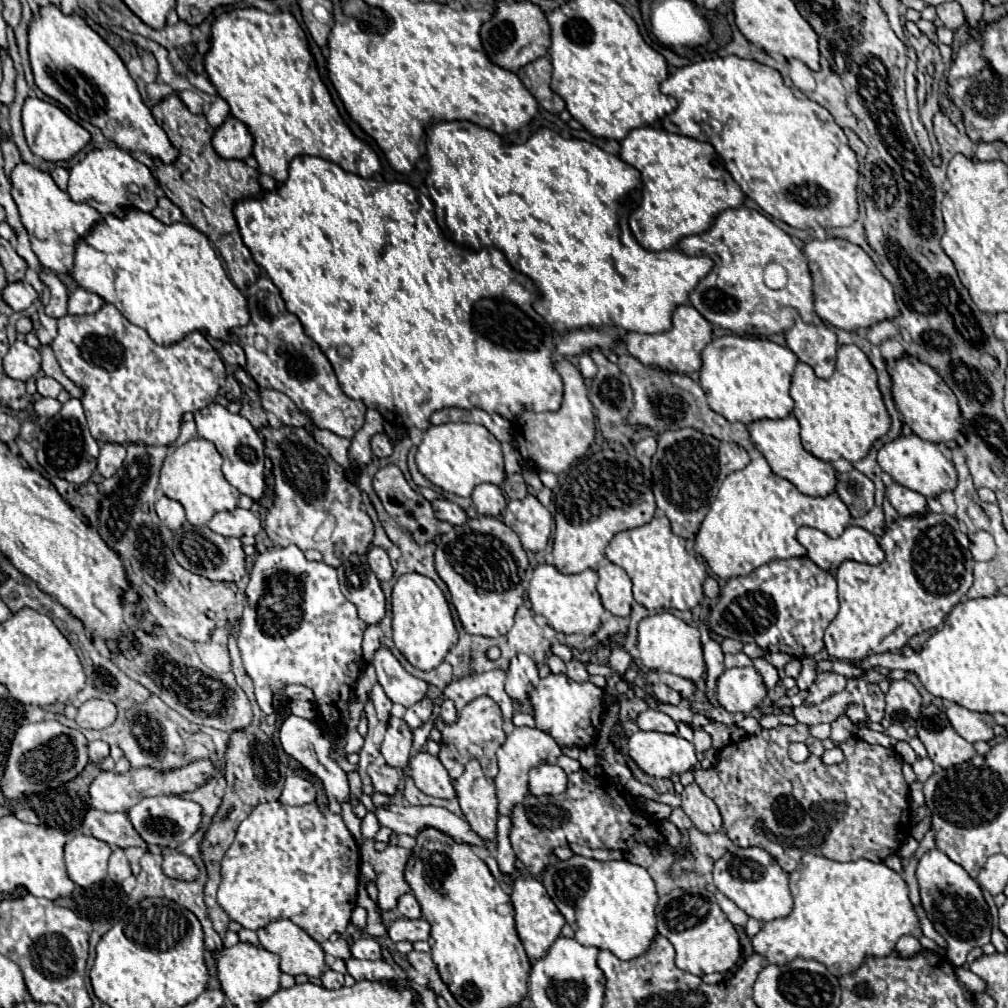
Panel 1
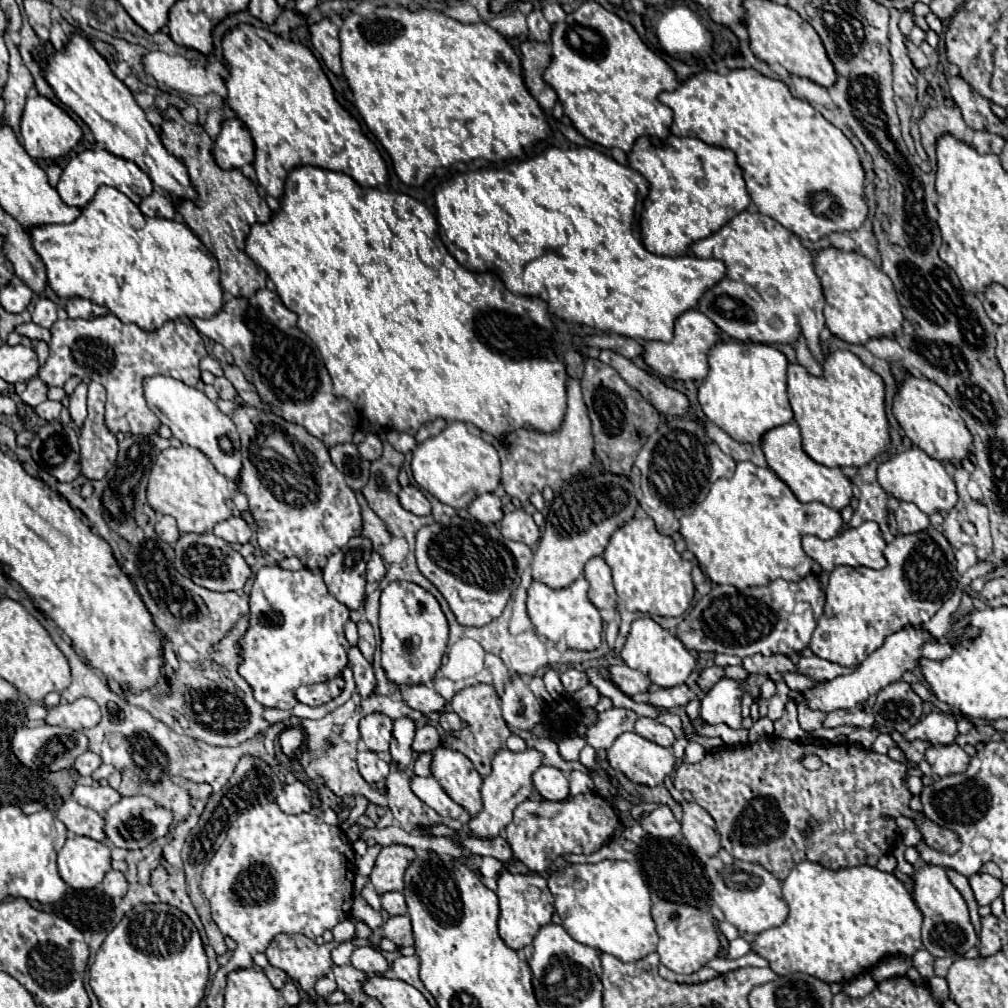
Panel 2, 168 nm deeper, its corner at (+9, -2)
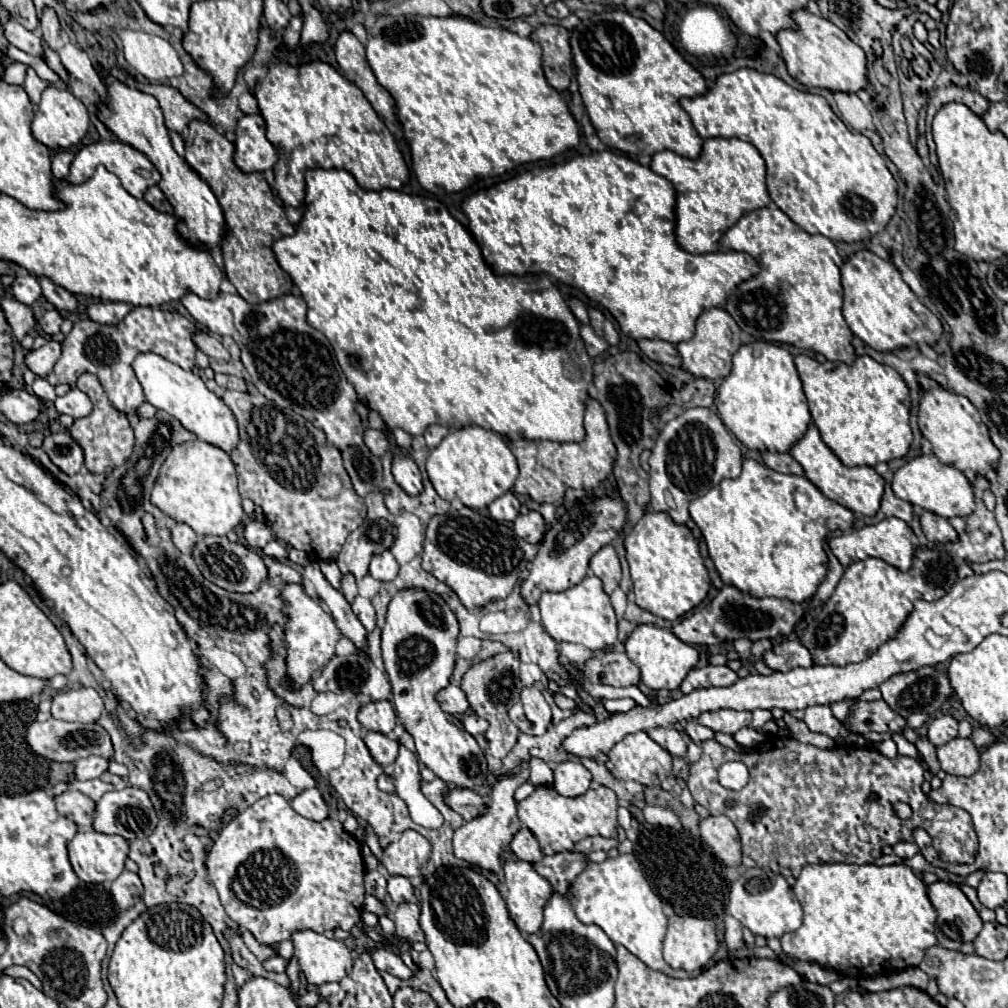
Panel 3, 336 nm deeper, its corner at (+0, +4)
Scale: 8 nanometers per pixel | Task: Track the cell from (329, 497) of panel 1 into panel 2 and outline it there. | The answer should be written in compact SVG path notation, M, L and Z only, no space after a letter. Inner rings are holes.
M237 405L231 419L241 437L241 475L237 481L237 491L247 495L249 511L257 523L259 547L281 561L283 557L297 557L309 569L323 569L329 555L337 553L351 537L361 535L361 509L355 493L347 487L343 475L329 459L327 447L313 439L305 427L289 423L271 411L261 411L249 405Z

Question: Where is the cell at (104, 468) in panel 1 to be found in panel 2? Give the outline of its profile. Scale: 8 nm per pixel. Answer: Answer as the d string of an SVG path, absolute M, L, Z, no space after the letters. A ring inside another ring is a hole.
M91 381L89 383L89 393L87 393L87 419L81 425L79 431L79 445L81 445L81 473L87 479L103 479L105 473L113 467L117 459L117 437L105 427L105 387L99 383Z

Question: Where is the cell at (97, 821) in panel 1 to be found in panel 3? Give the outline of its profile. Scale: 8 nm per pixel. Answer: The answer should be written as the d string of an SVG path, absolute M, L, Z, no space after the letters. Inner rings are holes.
M68 789L62 795L54 797L54 801L56 801L58 813L72 819L78 827L92 827L96 803L90 797L86 797L78 789Z

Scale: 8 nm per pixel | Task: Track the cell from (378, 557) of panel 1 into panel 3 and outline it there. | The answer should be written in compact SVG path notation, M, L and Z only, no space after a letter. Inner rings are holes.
M388 549L372 559L370 575L378 581L392 581L398 575L398 563Z

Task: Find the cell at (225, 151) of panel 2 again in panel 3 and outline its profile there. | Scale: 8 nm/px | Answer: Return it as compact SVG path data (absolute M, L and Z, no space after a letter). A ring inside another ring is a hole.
M258 113L244 115L238 121L234 149L234 163L244 173L272 169L278 159L274 145L266 139L266 123Z

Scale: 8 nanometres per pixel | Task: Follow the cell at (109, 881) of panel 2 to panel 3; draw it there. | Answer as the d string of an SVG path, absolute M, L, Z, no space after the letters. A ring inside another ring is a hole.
M124 869L118 875L118 879L112 881L109 893L114 897L114 901L116 901L116 905L120 909L132 907L142 895L142 881L140 881L140 877L136 873Z

